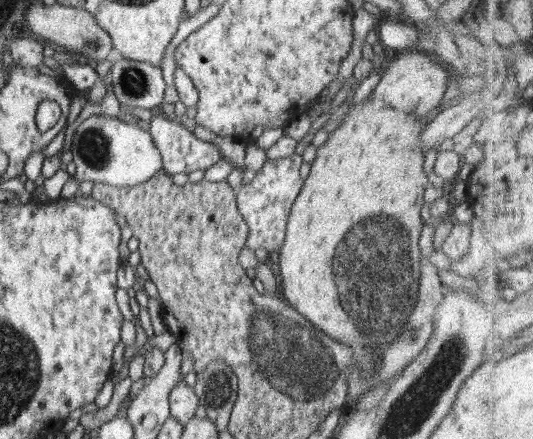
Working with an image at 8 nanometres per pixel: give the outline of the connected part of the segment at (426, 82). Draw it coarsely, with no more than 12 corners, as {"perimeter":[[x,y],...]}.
{"perimeter":[[409,48],[370,95],[424,118],[452,75]]}

